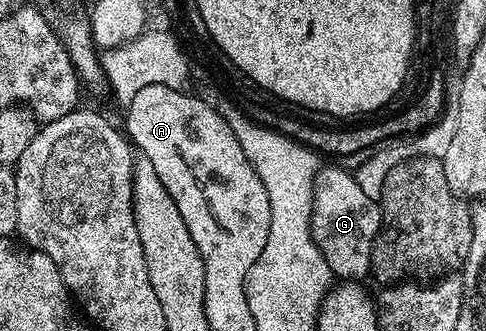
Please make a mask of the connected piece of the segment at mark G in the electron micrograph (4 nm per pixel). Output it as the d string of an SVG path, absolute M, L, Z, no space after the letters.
M321 165L312 189L312 238L337 279L360 280L371 271L374 244L381 229L382 211L362 192L355 173L347 174L340 166Z

